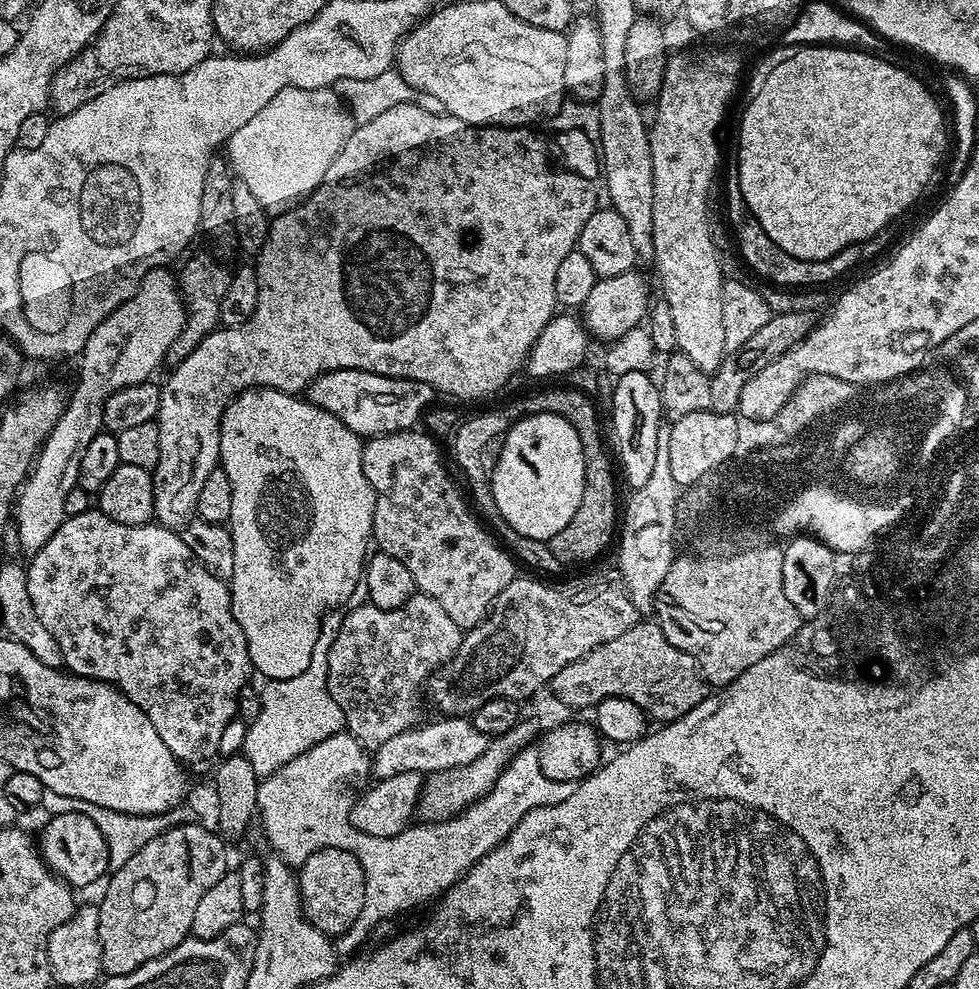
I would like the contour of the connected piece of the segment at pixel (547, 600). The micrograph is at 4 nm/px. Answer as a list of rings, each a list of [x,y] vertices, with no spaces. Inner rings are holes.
[[[517,575],[516,579],[510,581],[506,586],[506,590],[502,590],[502,594],[498,594],[498,598],[492,603],[492,609],[488,611],[483,622],[475,624],[473,628],[467,629],[463,633],[458,650],[452,656],[452,659],[444,665],[443,668],[434,673],[430,681],[430,689],[432,688],[432,696],[436,699],[436,704],[441,708],[445,717],[467,717],[476,711],[478,706],[482,706],[482,702],[490,702],[499,696],[509,696],[511,700],[523,701],[523,696],[532,696],[540,687],[551,685],[552,680],[558,674],[558,670],[562,670],[562,666],[566,666],[570,662],[574,662],[578,658],[582,658],[582,654],[586,654],[590,650],[594,650],[600,644],[610,642],[610,638],[618,638],[618,634],[626,634],[626,630],[630,630],[641,619],[642,612],[634,606],[634,602],[628,597],[627,592],[619,583],[611,584],[608,580],[587,580],[584,576],[576,576],[573,580],[568,580],[565,584],[547,584],[544,580],[535,580],[532,576]]]

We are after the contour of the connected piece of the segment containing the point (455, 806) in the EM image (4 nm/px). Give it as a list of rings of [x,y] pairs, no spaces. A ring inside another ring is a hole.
[[[536,716],[521,718],[503,736],[495,737],[489,743],[488,748],[480,757],[466,765],[458,765],[456,768],[448,768],[444,771],[431,773],[423,785],[423,793],[419,799],[419,811],[425,812],[432,818],[448,818],[453,814],[460,814],[468,805],[485,796],[496,784],[496,779],[502,774],[502,770],[508,765],[509,760],[522,748],[527,748],[541,735],[540,720]]]

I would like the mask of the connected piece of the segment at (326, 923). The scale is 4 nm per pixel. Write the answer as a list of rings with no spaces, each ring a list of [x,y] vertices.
[[[319,848],[298,868],[298,883],[304,915],[329,938],[347,933],[358,918],[366,898],[366,878],[360,859],[341,848]]]

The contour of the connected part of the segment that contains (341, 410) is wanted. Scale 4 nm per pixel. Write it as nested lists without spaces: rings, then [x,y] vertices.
[[[343,368],[333,372],[321,372],[312,381],[306,392],[307,399],[318,407],[334,414],[351,432],[361,438],[383,436],[389,432],[407,432],[416,419],[425,415],[426,409],[433,403],[434,390],[429,384],[419,384],[416,380],[399,380],[397,376],[383,376],[377,372],[367,372],[361,368]]]

